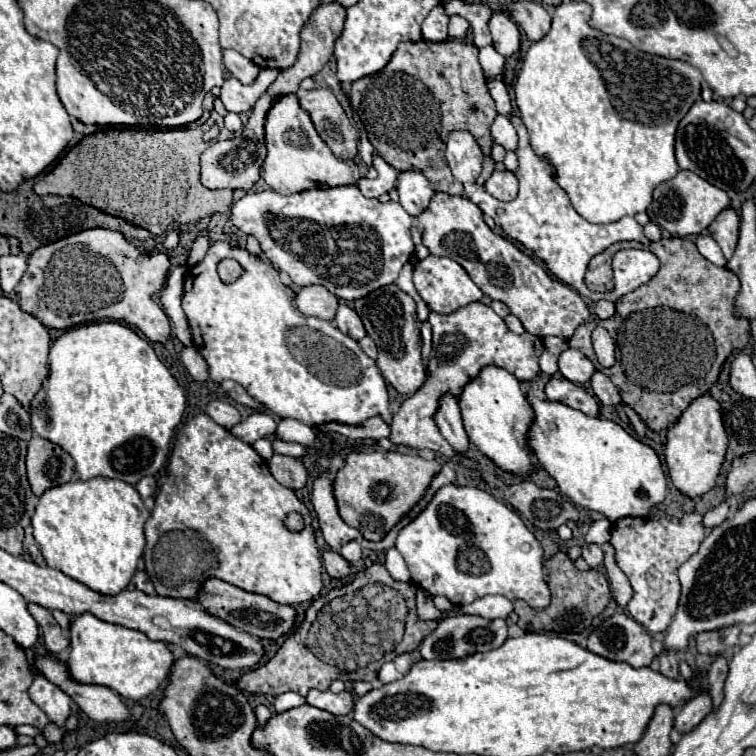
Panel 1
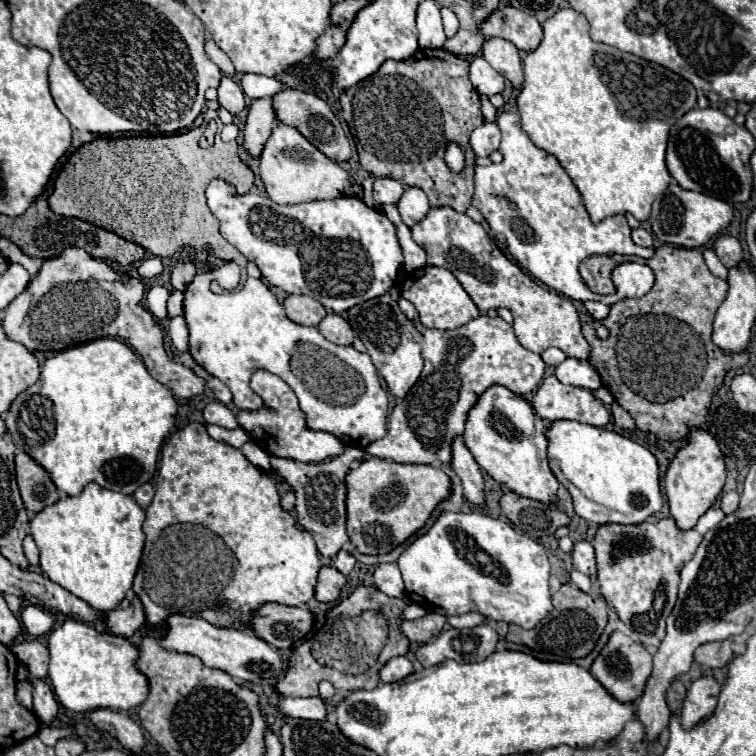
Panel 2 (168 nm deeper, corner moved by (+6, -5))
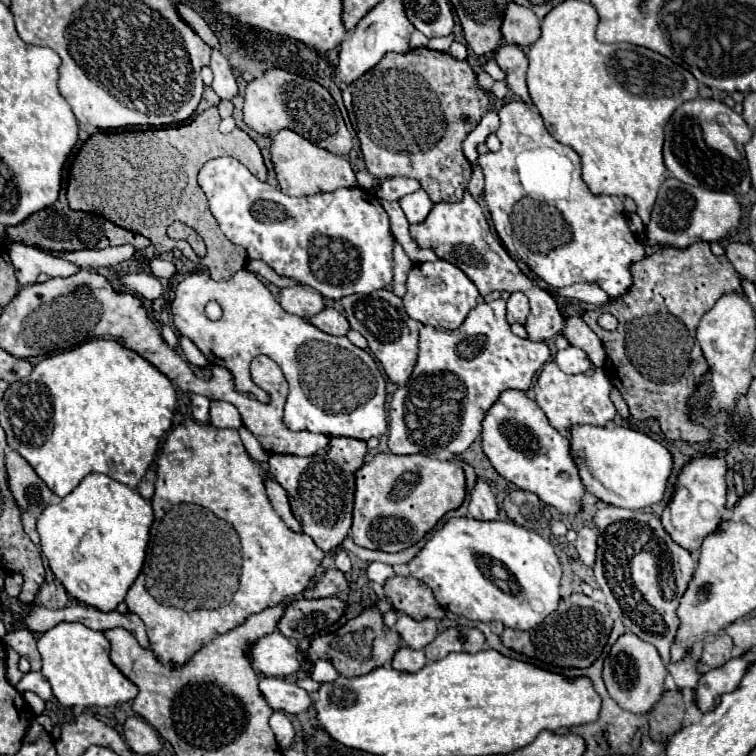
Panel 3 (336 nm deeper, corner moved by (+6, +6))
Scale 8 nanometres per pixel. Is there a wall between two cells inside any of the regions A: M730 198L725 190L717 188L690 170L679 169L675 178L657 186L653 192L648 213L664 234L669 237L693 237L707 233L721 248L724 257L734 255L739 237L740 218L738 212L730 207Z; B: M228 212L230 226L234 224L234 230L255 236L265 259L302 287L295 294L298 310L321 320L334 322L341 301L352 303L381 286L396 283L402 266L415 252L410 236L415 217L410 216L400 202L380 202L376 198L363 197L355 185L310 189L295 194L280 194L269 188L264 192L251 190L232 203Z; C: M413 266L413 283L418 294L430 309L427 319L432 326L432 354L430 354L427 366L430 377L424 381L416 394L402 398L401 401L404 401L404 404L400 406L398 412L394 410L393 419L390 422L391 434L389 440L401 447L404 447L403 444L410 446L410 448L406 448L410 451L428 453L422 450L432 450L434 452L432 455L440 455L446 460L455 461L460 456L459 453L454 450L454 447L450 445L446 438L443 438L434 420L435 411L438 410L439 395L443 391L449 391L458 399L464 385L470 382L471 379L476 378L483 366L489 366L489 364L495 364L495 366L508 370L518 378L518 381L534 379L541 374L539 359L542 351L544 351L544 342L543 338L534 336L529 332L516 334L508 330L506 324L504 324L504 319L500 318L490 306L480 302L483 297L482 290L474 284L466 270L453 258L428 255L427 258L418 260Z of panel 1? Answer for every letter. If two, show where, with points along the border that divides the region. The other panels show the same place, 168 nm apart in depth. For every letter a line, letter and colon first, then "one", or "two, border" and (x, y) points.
A: two, border (729, 207), (726, 207), (707, 226), (704, 230), (705, 232)
B: two, border (302, 287), (304, 285), (320, 283), (340, 301)
C: two, border (479, 301), (472, 301), (448, 313), (439, 313), (430, 309)

